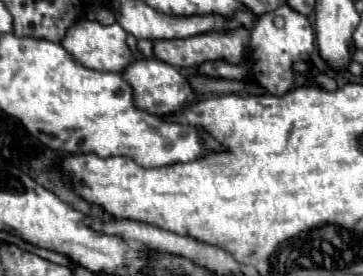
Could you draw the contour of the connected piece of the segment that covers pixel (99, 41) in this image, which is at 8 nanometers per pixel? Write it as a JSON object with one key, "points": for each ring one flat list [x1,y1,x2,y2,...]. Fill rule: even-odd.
{"points":[[79,20,75,22,67,34,61,40,61,46,65,46,65,50,85,68,91,70,105,70,105,72,121,72,127,64,133,62,133,54,127,48,127,32,115,22,111,26,103,26,99,22,91,22,91,20]]}

